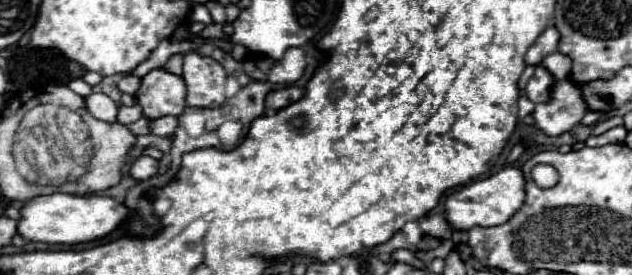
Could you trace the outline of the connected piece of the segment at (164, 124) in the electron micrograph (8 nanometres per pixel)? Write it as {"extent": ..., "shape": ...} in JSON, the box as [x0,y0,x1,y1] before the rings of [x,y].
{"extent":[149,117,177,137],"shape":[[[159,117],[159,119],[149,119],[149,129],[155,135],[163,135],[163,137],[171,137],[177,129],[177,117]]]}

